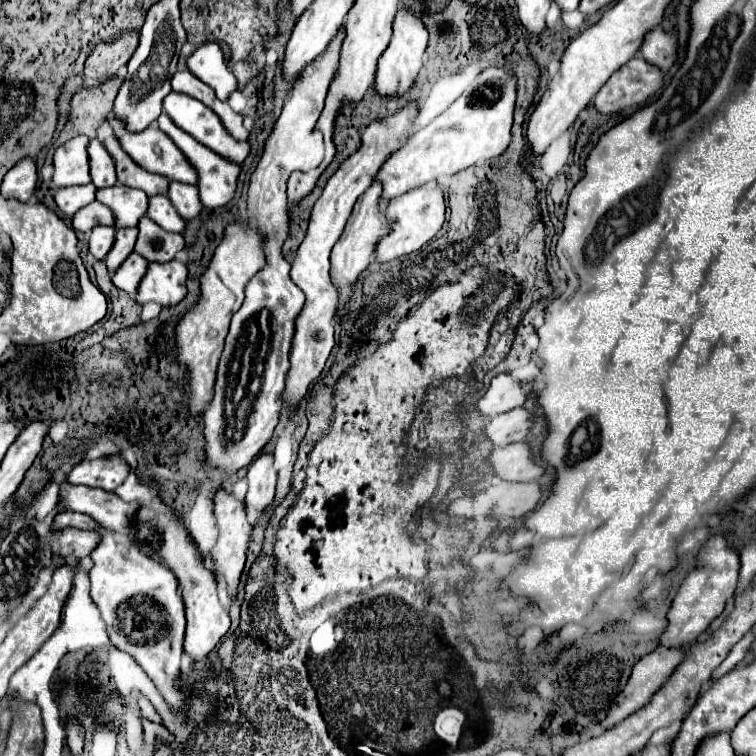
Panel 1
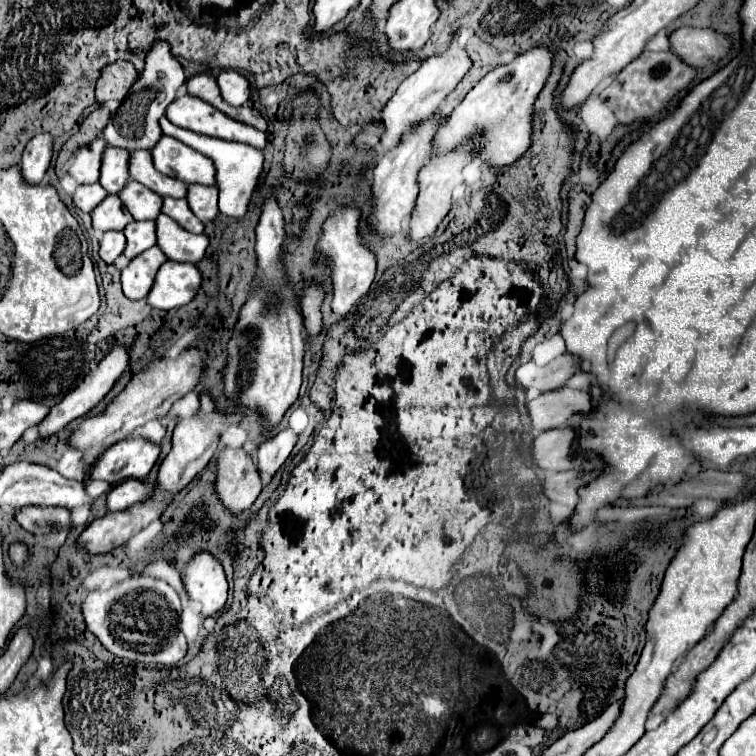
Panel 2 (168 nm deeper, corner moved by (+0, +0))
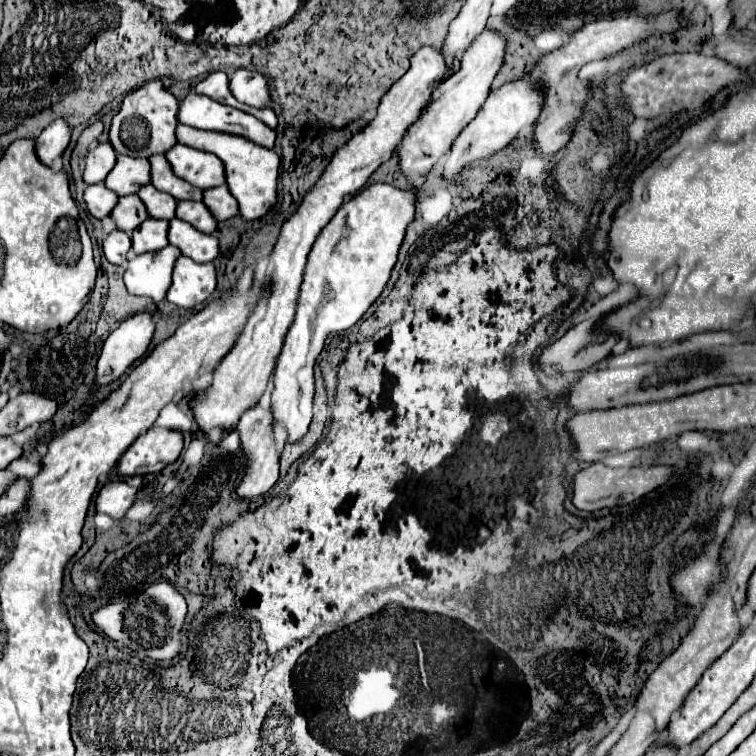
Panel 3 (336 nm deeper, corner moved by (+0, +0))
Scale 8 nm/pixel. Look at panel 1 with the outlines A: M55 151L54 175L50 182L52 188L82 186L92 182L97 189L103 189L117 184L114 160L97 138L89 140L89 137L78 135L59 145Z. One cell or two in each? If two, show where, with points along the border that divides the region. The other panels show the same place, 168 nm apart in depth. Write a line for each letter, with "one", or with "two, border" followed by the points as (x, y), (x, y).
A: two, border (89, 140), (86, 152), (91, 181)

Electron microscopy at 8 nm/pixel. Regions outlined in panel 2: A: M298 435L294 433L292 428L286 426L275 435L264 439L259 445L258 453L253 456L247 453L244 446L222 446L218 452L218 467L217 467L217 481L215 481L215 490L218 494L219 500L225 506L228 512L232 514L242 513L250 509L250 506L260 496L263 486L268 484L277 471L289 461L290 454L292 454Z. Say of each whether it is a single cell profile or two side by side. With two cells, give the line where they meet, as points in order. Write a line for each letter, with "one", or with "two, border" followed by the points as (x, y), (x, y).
A: two, border (256, 455), (256, 466), (264, 484)

